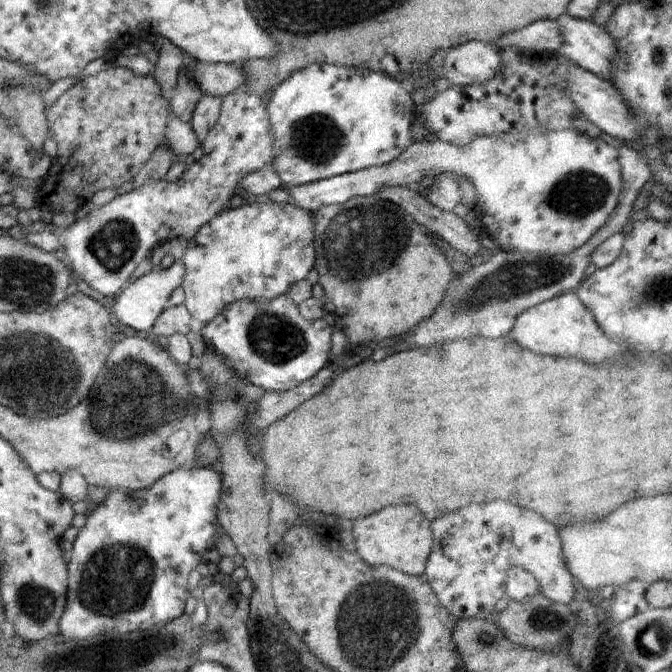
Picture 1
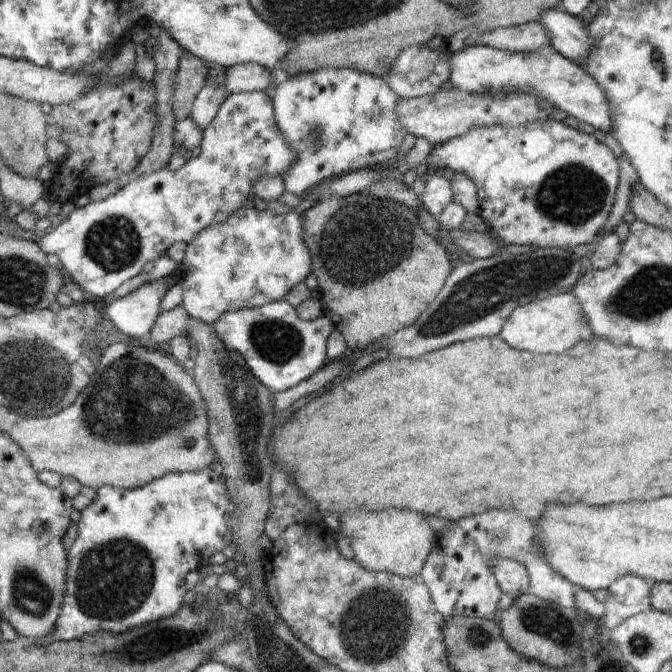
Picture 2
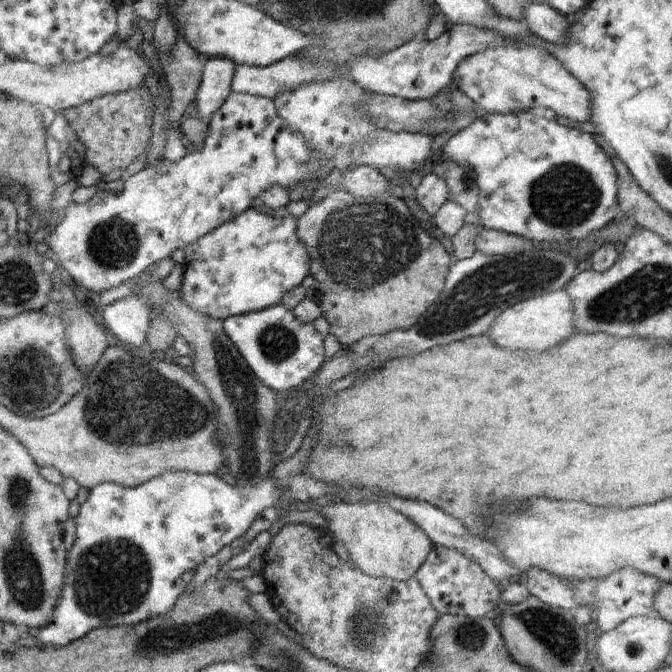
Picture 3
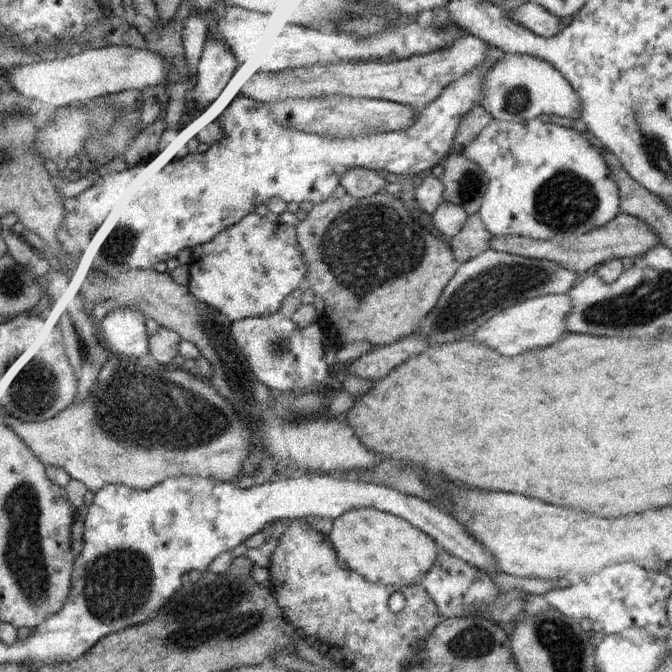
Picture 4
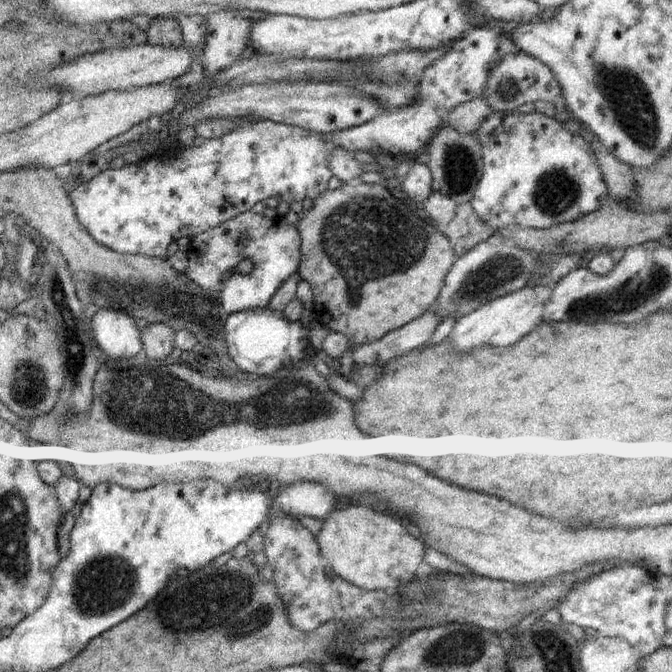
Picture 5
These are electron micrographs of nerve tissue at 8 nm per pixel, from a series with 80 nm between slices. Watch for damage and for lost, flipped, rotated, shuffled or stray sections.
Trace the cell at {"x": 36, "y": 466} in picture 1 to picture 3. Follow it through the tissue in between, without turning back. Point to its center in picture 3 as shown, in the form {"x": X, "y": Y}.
{"x": 138, "y": 417}

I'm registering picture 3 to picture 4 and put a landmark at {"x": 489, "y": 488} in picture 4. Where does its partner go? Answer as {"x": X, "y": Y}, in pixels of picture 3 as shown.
{"x": 484, "y": 485}

